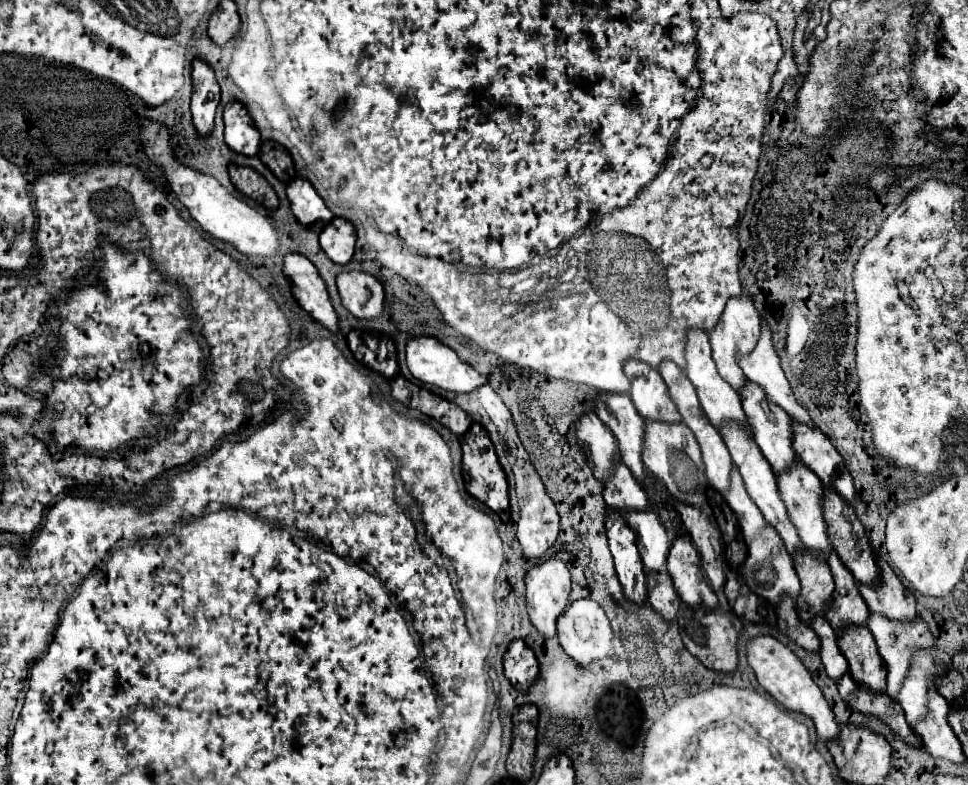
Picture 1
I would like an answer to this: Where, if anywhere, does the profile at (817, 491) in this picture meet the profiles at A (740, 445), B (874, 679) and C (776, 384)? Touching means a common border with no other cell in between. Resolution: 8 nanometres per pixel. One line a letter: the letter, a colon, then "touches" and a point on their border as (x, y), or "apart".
A: touches (788, 514)
B: apart
C: apart

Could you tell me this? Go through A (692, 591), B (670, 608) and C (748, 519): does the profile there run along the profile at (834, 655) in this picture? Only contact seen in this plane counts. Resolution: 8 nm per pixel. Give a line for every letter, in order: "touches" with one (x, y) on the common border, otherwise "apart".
A: apart
B: apart
C: apart

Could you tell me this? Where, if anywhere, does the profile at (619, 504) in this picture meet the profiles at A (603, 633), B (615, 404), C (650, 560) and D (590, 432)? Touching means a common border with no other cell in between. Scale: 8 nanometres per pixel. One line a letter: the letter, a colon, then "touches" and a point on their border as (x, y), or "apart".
A: apart
B: touches (629, 469)
C: touches (635, 511)
D: touches (612, 470)

